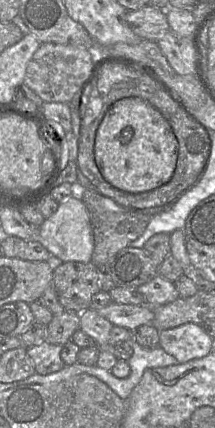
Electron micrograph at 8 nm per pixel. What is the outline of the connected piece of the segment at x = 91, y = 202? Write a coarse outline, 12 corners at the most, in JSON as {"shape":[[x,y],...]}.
{"shape":[[90,189],[77,194],[92,226],[91,262],[106,266],[144,232],[147,212]]}

